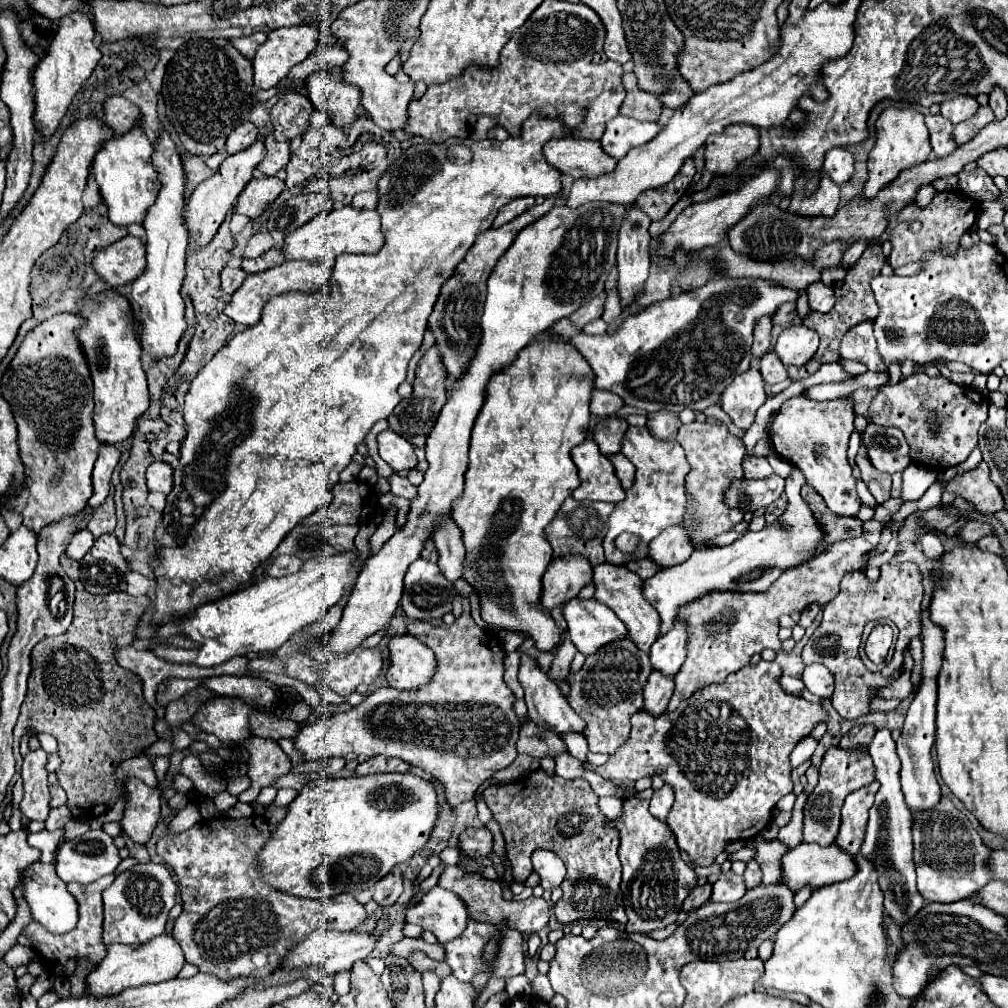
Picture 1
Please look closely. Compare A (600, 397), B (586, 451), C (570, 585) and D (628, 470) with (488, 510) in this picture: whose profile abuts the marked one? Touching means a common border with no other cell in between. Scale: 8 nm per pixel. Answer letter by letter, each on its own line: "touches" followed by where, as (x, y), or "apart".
A: touches (590, 401)
B: touches (575, 464)
C: touches (541, 588)
D: apart

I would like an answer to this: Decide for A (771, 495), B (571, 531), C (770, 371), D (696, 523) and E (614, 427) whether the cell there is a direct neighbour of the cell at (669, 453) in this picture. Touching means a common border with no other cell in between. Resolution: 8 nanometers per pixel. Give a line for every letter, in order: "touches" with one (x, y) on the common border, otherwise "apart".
A: apart
B: touches (605, 533)
C: apart
D: touches (685, 477)
E: touches (623, 438)

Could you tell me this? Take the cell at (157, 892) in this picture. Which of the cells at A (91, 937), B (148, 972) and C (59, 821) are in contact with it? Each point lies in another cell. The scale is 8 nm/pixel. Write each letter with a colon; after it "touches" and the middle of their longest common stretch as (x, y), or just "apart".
A: touches (102, 912)
B: touches (137, 945)
C: apart

